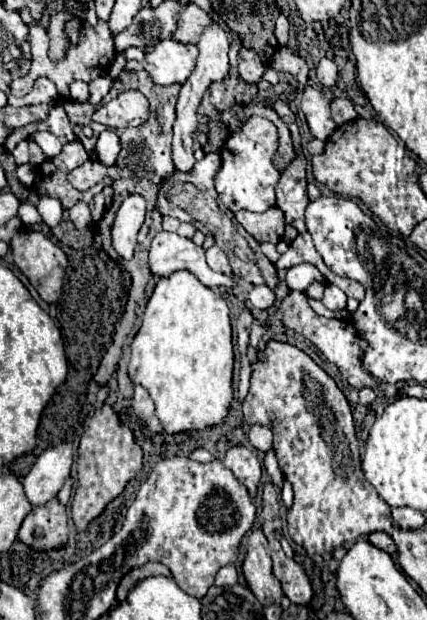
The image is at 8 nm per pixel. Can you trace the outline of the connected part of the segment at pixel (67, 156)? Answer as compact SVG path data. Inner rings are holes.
M79 140L65 144L59 156L43 162L39 166L39 170L35 168L35 190L39 188L41 194L45 192L49 196L59 198L63 208L67 208L67 210L73 208L77 202L89 204L95 194L99 194L105 186L111 186L111 178L105 178L105 180L97 182L93 188L89 188L85 192L79 192L77 188L73 188L69 184L67 174L71 174L81 164L85 164L89 158L91 156L87 154L87 150L83 148L83 144ZM37 172L39 172L39 180L37 180Z

